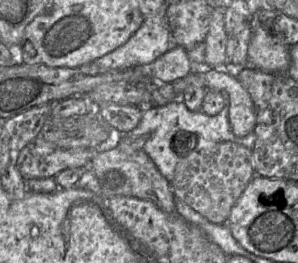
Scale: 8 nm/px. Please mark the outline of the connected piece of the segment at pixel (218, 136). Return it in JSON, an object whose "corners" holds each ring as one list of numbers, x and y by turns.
{"corners":[[225,98,223,109,214,116,205,114,202,110,190,111,181,99,165,106,146,106,142,118,135,129,127,133,127,137,142,137,150,134,143,150,154,162,160,173,171,182,178,162,178,142,197,138,197,150,207,149,216,143,231,141,253,150,256,142,255,131,245,137,236,137,229,122,229,101]]}

